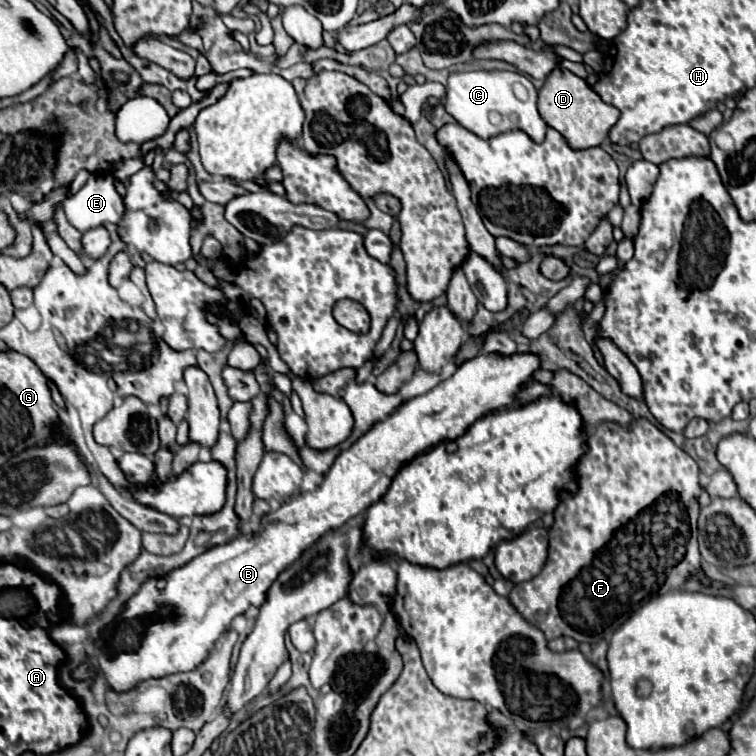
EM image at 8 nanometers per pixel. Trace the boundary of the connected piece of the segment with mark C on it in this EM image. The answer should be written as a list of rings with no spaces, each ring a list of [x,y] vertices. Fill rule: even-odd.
[[[474,70],[474,72],[454,72],[446,82],[446,112],[462,124],[466,130],[474,132],[480,138],[492,138],[508,130],[522,130],[534,142],[542,142],[546,134],[546,122],[540,118],[536,108],[538,92],[532,82],[520,74],[510,70]],[[516,84],[526,90],[526,98],[518,98]]]

